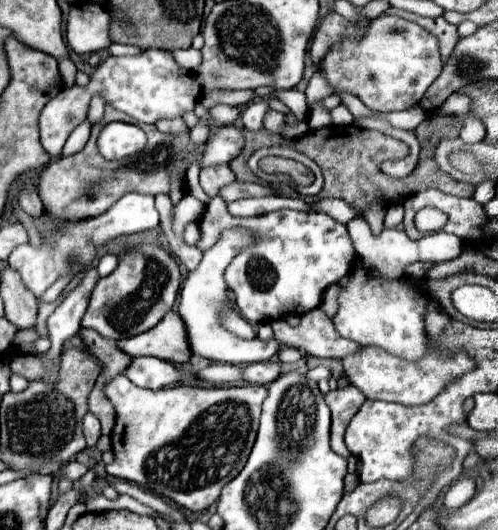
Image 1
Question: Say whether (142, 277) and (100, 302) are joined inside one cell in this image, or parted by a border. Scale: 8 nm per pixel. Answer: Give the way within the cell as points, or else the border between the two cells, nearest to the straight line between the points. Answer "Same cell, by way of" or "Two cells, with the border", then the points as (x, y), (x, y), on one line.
Same cell, by way of (121, 293)

